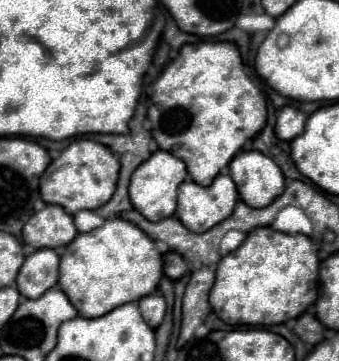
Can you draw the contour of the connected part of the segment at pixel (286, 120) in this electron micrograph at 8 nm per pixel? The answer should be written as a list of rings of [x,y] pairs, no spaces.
[[[286,105],[278,113],[276,137],[282,141],[292,141],[296,135],[304,131],[304,123],[306,123],[306,113],[302,113],[292,105]]]

